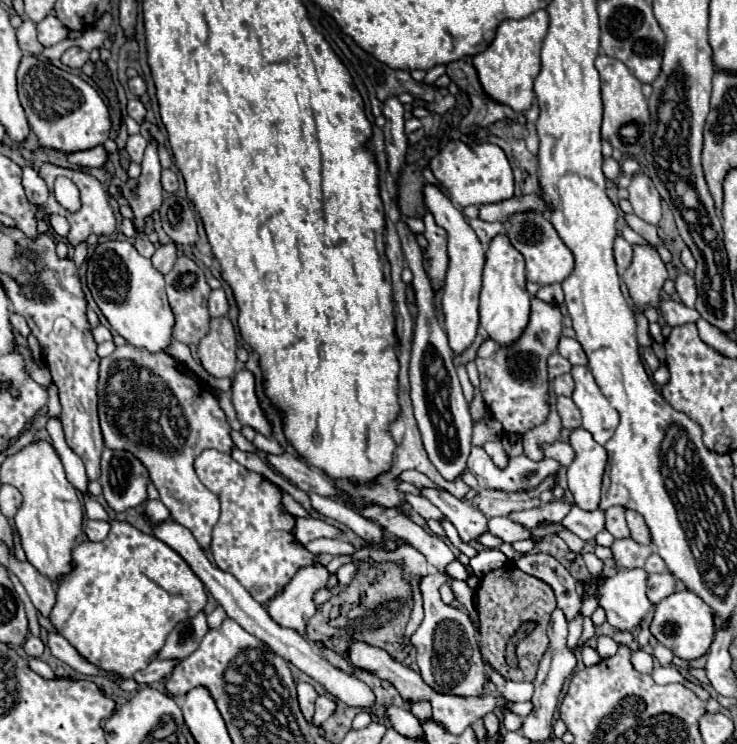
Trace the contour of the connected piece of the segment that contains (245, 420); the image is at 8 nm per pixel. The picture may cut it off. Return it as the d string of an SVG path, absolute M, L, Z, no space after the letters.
M242 369L232 377L232 405L236 409L238 421L242 425L252 427L254 431L272 437L272 429L264 413L260 411L260 403L254 393L254 375L248 369Z

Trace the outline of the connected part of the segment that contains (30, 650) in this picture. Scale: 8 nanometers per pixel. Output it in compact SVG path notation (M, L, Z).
M30 635L30 637L26 639L26 643L24 643L24 651L26 651L30 657L40 657L42 651L44 651L44 643L42 643L38 637Z

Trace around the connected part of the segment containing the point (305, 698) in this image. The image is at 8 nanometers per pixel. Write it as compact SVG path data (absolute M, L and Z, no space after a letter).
M298 683L298 701L300 701L300 709L302 709L306 721L312 721L316 689L310 683Z

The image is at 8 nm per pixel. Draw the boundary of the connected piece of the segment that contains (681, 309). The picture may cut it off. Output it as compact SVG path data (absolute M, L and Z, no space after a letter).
M660 301L660 313L664 317L664 321L670 327L680 327L686 323L696 323L700 319L700 313L696 309L688 309L686 305L678 303L678 301Z

